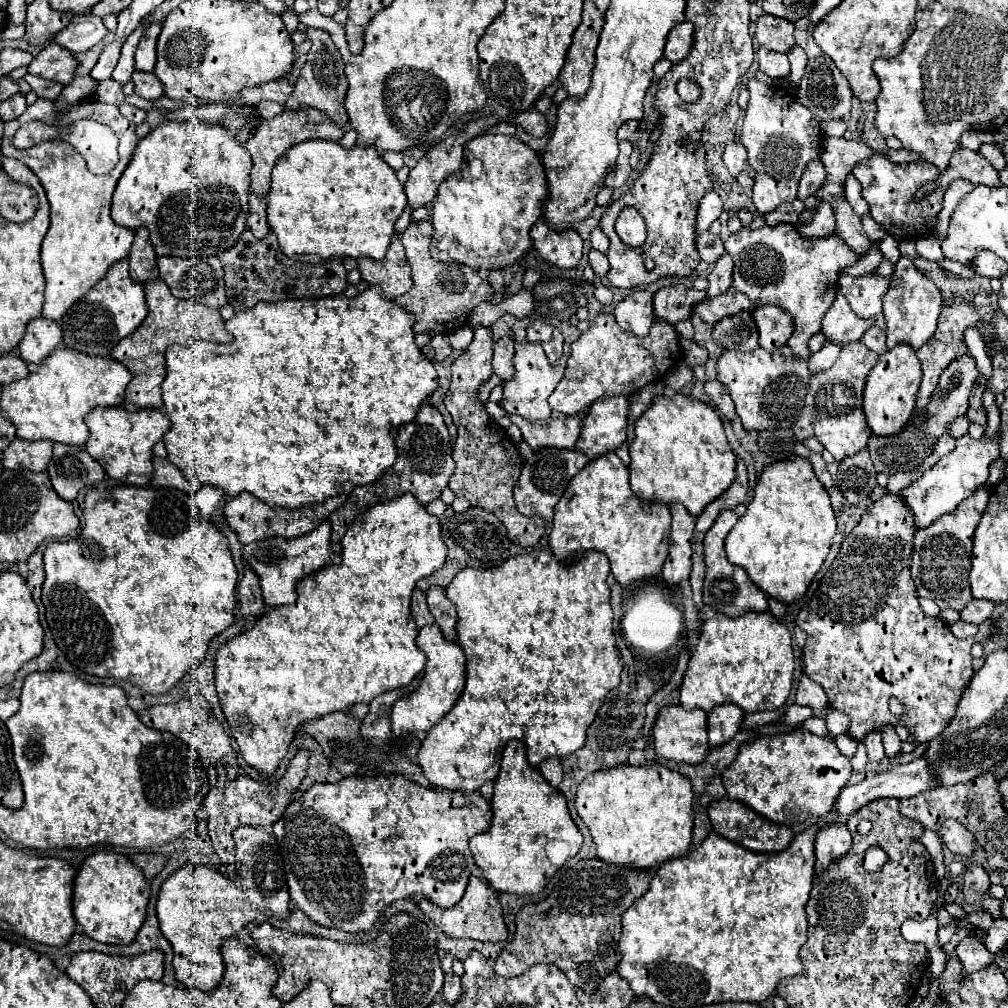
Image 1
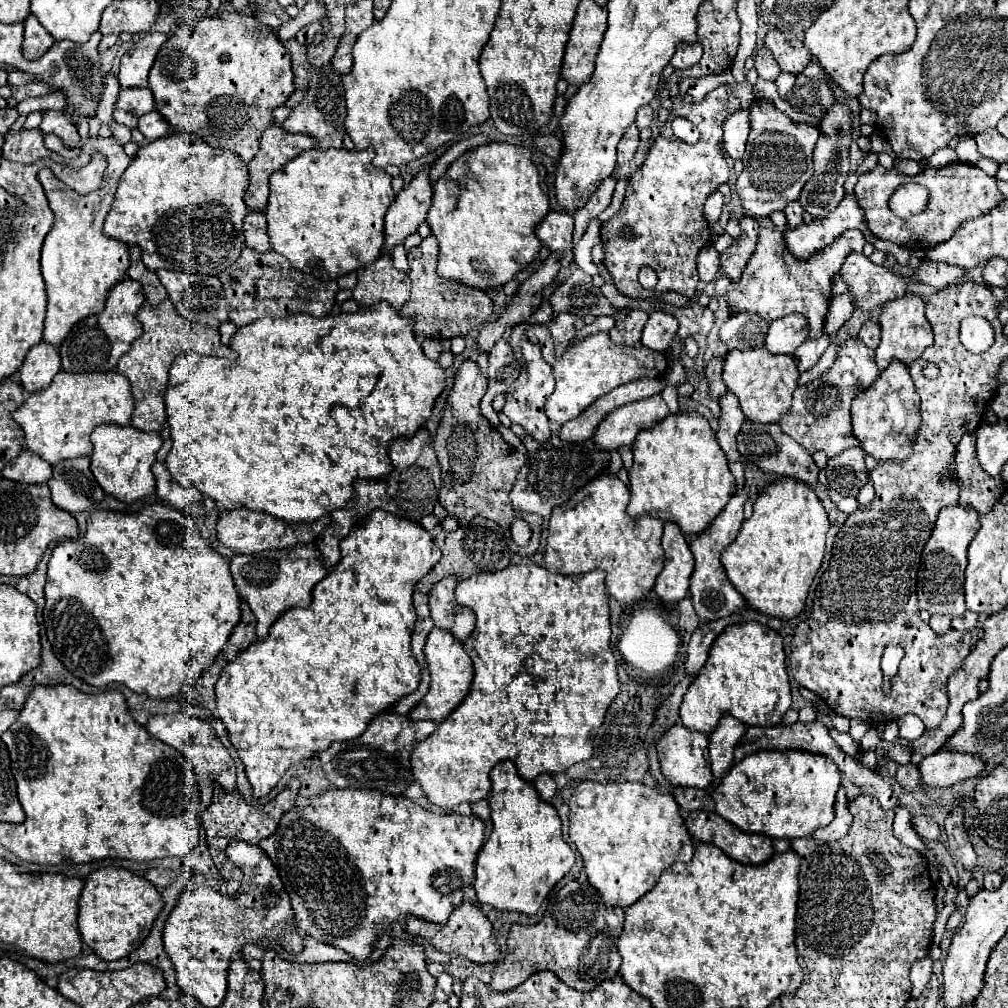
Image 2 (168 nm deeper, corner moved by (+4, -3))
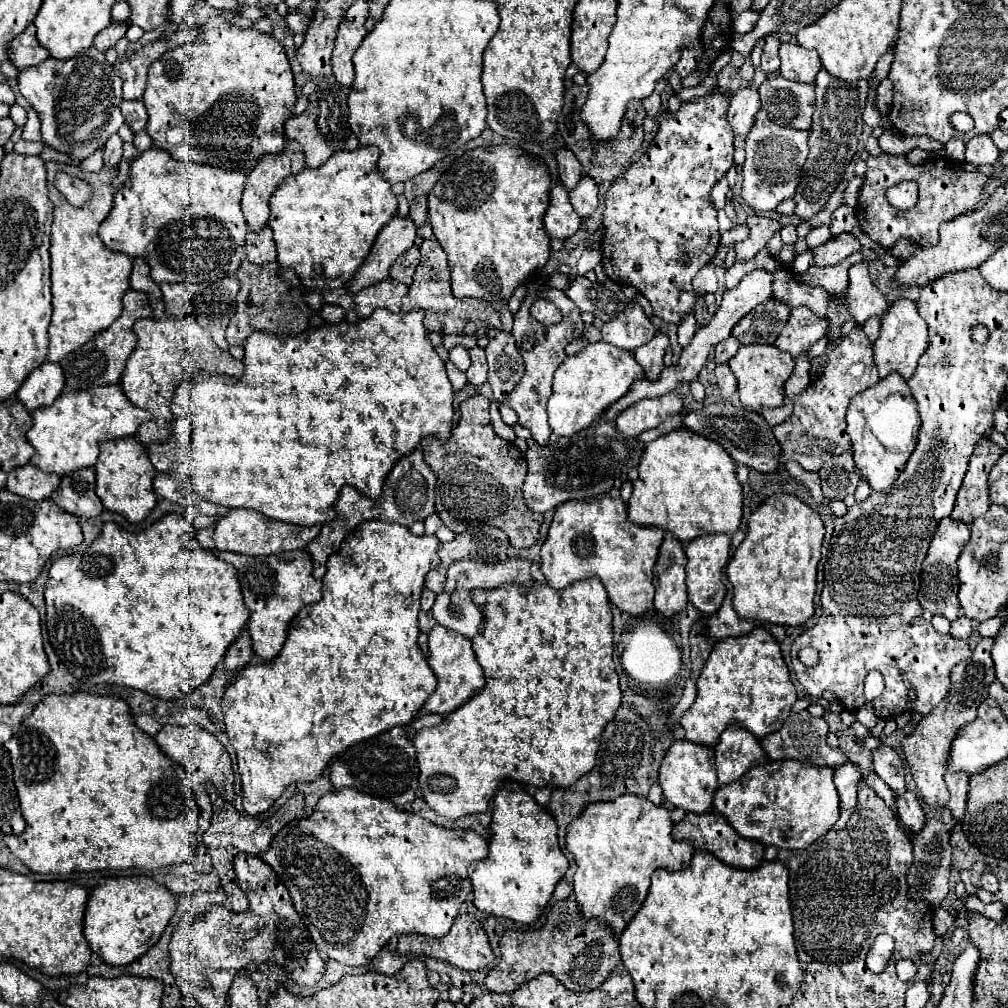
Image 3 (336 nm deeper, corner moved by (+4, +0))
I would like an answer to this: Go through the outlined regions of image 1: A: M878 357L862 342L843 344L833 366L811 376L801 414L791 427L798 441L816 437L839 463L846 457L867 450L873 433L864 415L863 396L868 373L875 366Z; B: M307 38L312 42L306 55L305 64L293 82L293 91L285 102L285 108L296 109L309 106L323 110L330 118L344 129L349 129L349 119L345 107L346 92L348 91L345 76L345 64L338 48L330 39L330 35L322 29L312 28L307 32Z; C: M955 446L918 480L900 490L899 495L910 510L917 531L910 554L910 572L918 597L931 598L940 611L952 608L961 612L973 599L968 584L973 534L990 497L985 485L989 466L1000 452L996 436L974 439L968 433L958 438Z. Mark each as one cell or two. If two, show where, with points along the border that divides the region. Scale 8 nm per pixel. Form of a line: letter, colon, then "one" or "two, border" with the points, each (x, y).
A: one
B: one
C: two, border (984, 485), (980, 485), (972, 494), (962, 499), (943, 516), (917, 531)

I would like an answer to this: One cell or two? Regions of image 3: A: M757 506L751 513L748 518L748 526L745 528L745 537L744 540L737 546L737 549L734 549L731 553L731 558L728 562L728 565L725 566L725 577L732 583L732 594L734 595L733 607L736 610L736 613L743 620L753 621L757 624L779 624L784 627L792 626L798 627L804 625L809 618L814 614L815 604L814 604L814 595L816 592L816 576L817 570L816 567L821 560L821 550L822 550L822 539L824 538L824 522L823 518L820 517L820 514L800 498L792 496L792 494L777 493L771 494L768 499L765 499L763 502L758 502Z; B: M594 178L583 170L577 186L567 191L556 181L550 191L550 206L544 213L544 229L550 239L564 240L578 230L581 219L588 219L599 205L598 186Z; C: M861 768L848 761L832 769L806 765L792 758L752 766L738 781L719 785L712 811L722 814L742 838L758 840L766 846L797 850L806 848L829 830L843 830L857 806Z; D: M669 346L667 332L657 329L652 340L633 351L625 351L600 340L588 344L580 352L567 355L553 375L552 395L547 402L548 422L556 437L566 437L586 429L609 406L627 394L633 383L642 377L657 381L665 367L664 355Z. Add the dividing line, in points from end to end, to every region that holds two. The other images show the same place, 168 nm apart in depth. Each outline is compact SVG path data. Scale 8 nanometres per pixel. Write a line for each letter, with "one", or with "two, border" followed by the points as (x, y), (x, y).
A: one
B: two, border (568, 191), (569, 203), (580, 219)
C: two, border (833, 769), (832, 779), (838, 794), (838, 816), (833, 824), (833, 828)
D: two, border (633, 351), (632, 355), (642, 367), (645, 376)

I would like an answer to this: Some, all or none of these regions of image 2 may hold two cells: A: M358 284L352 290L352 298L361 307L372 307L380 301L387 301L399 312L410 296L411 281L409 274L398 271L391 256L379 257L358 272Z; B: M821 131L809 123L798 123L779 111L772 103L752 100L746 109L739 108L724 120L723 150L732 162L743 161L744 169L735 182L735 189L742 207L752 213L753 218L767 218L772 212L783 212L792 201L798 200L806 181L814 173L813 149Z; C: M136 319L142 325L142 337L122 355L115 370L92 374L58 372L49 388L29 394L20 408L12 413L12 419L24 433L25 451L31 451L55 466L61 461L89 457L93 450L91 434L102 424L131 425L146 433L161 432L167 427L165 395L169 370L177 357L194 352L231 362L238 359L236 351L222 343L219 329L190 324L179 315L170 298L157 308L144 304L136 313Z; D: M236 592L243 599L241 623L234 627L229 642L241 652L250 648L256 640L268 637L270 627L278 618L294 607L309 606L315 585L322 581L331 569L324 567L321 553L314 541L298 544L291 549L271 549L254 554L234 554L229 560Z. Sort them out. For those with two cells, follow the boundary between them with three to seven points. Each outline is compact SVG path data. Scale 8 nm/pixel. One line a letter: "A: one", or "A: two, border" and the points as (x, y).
A: one
B: two, border (748, 107), (749, 133), (745, 142), (742, 160)
C: two, border (116, 369), (126, 379), (131, 391), (134, 408), (130, 424)
D: two, border (243, 602), (246, 603), (255, 617), (255, 637), (257, 639)

